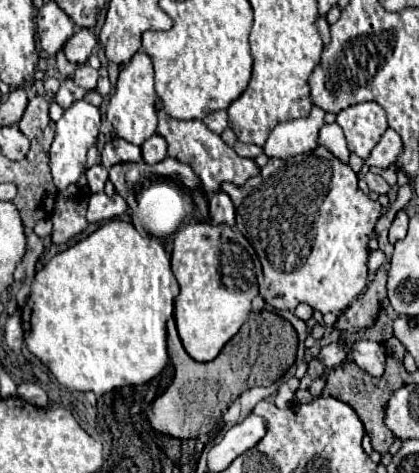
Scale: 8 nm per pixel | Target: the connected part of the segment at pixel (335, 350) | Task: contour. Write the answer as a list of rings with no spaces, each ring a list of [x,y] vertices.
[[[337,340],[337,342],[331,342],[331,344],[323,346],[317,358],[319,358],[327,368],[337,368],[337,366],[343,364],[345,358],[347,358],[345,342],[343,342],[343,340]]]

